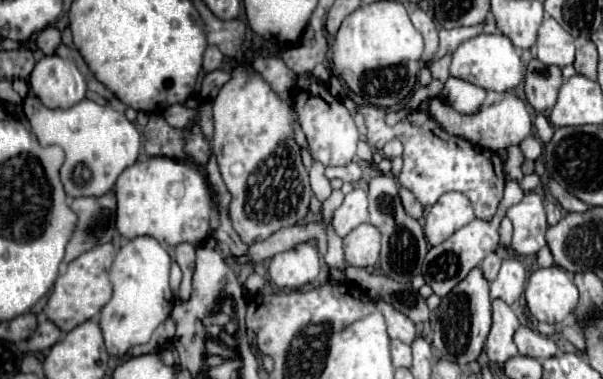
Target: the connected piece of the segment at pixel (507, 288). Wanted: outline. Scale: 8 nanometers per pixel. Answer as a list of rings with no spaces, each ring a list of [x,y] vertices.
[[[505,259],[497,279],[491,283],[491,297],[503,299],[507,305],[515,303],[525,289],[525,267],[517,259]]]

